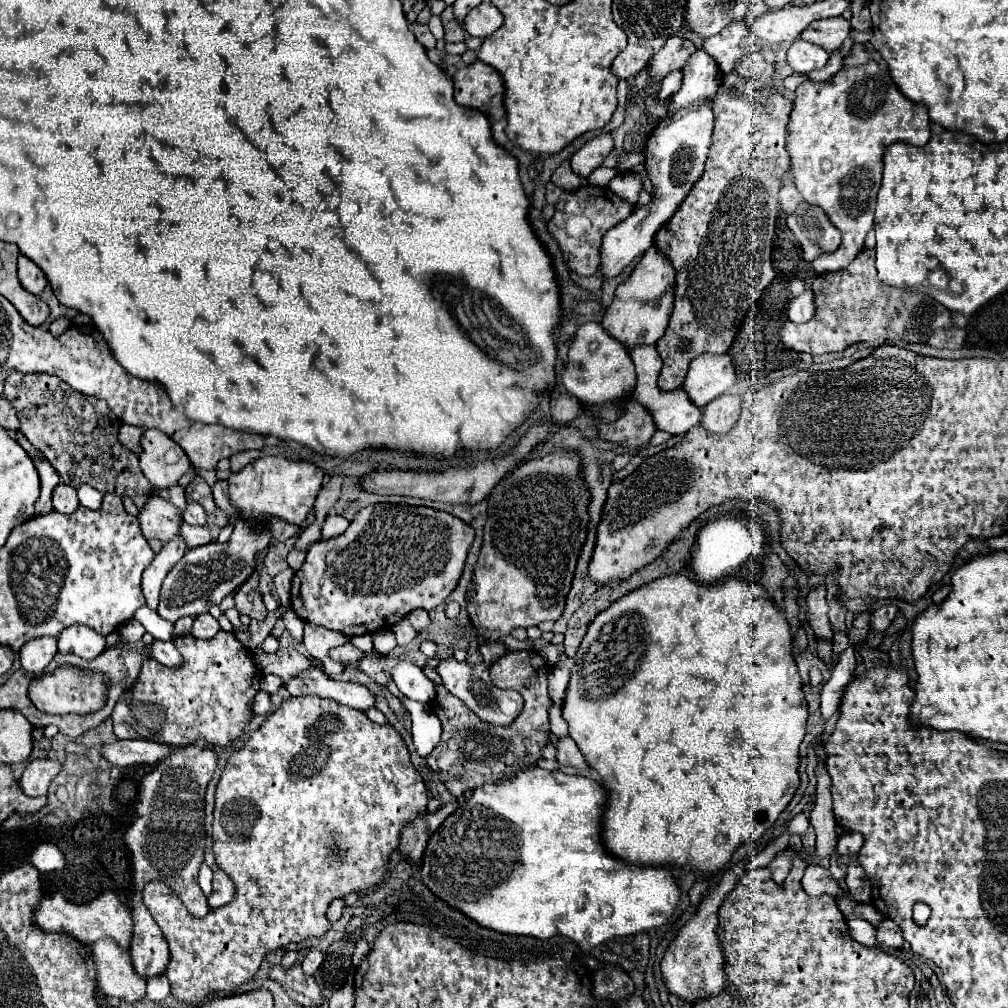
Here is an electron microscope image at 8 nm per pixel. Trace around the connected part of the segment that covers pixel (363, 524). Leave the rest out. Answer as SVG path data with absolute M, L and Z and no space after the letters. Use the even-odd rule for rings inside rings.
M404 504L366 506L354 516L344 534L330 540L318 540L308 548L306 560L292 580L292 610L304 622L338 630L346 636L390 628L416 608L432 610L448 600L460 580L472 540L474 530L448 512Z

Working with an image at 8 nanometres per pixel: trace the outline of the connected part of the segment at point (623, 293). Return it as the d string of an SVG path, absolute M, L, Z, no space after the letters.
M652 246L636 264L636 270L630 274L630 278L616 288L616 296L602 318L602 328L626 350L630 350L632 346L656 344L670 320L674 300L674 276L676 270L670 260Z

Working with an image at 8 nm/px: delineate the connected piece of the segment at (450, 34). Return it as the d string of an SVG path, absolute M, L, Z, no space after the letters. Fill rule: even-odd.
M448 6L442 14L442 24L444 24L444 42L462 42L466 38L466 32L462 24L456 24L456 18L452 16L452 6Z

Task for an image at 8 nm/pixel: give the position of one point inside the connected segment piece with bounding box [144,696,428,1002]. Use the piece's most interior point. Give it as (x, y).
(310, 809)

